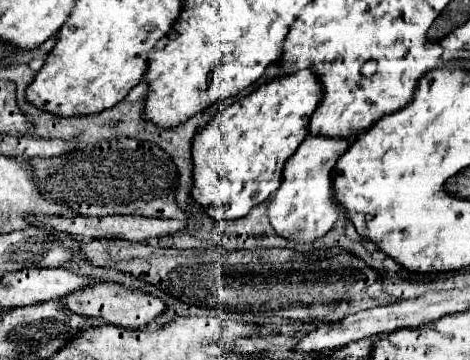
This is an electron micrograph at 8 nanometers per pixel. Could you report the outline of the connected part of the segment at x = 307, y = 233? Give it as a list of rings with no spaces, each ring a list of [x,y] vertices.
[[[307,135],[283,171],[283,181],[269,201],[269,219],[275,231],[287,239],[301,243],[323,237],[341,215],[341,207],[333,195],[333,167],[351,145],[349,139],[329,139]]]

